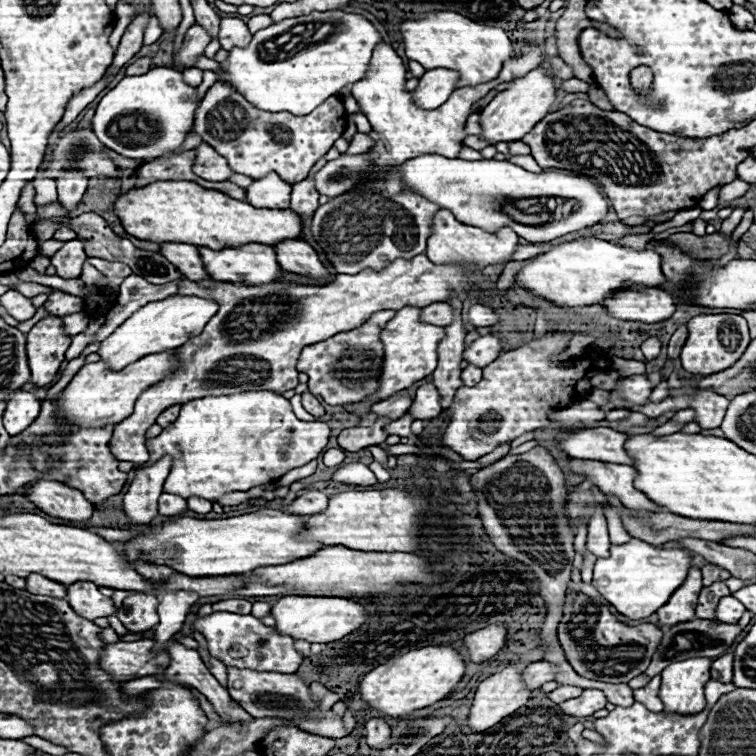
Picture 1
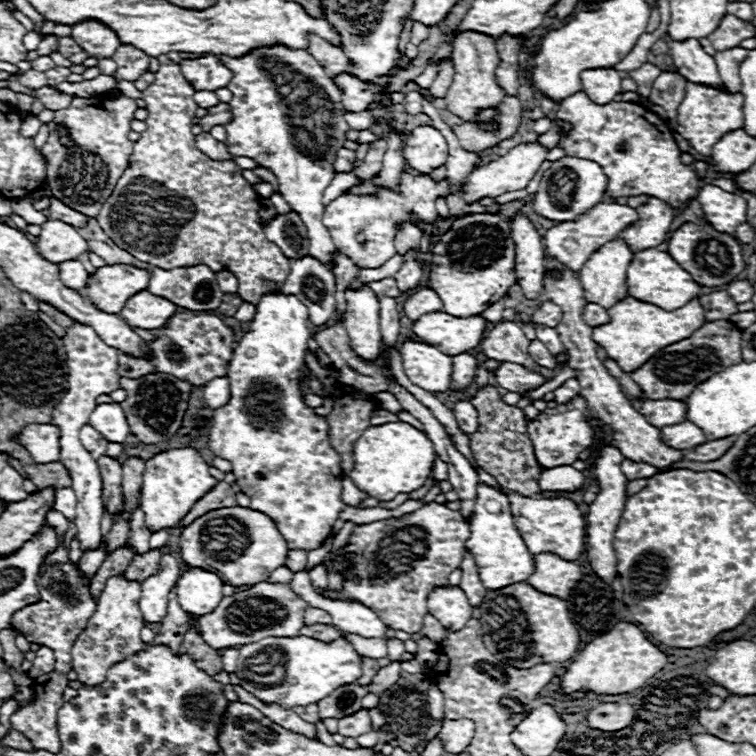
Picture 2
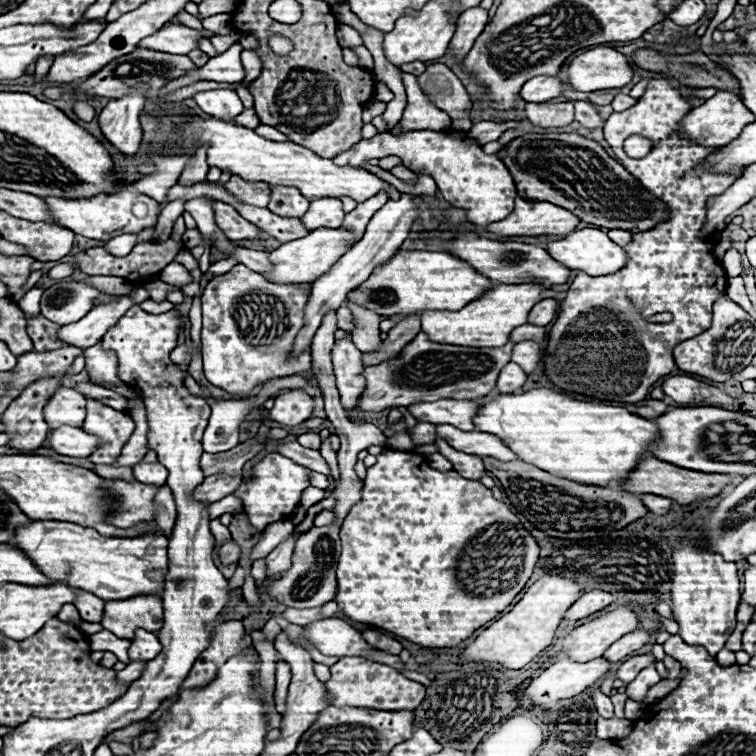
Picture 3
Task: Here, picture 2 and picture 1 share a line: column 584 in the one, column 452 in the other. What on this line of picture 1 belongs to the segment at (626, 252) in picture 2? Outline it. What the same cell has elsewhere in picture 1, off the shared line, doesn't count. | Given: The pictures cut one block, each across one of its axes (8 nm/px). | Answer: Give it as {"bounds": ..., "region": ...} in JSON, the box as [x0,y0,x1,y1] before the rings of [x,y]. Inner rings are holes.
{"bounds":[110,256,474,464],"region":[[[414,256],[412,260],[394,260],[380,272],[364,270],[360,274],[336,274],[332,282],[324,286],[296,284],[296,282],[270,282],[260,286],[234,286],[234,284],[214,284],[210,288],[200,288],[196,282],[182,280],[178,294],[194,294],[200,298],[214,298],[220,304],[216,316],[206,324],[204,332],[190,338],[184,346],[176,350],[176,354],[184,360],[184,368],[176,370],[170,378],[150,386],[136,400],[134,414],[122,420],[112,436],[110,448],[118,460],[128,460],[134,464],[144,464],[148,460],[146,450],[146,430],[156,422],[158,414],[166,410],[166,406],[174,406],[174,402],[190,402],[190,398],[206,398],[206,396],[222,396],[222,394],[238,394],[248,390],[270,390],[284,394],[286,390],[294,390],[298,386],[298,358],[302,348],[320,342],[322,338],[330,338],[340,334],[342,330],[354,330],[362,326],[374,312],[380,310],[400,310],[404,306],[430,306],[434,302],[446,302],[450,296],[472,290],[474,282],[466,274],[460,264],[434,264],[426,256]]]}

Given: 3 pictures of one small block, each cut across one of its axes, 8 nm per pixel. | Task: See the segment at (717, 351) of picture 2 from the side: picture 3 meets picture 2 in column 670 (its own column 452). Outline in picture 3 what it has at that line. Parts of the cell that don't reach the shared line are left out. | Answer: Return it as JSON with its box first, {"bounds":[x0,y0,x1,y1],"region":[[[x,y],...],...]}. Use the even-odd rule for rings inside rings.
{"bounds":[358,332,514,412],"region":[[[420,332],[412,342],[408,342],[396,358],[388,358],[376,366],[366,366],[366,380],[372,380],[360,396],[358,410],[380,412],[394,406],[410,406],[422,400],[476,400],[484,398],[496,388],[496,378],[500,370],[510,362],[514,342],[502,348],[470,348],[454,344],[430,342],[430,338]]]}

